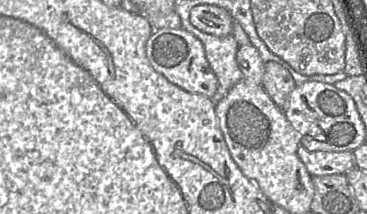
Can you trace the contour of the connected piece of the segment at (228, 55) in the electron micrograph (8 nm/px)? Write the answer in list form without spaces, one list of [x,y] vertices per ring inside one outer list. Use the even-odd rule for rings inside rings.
[[[187,24],[185,30],[197,37],[204,45],[206,58],[218,79],[217,91],[210,99],[218,103],[236,83],[244,79],[236,60],[239,44],[232,34],[217,37],[202,32],[192,24]]]

